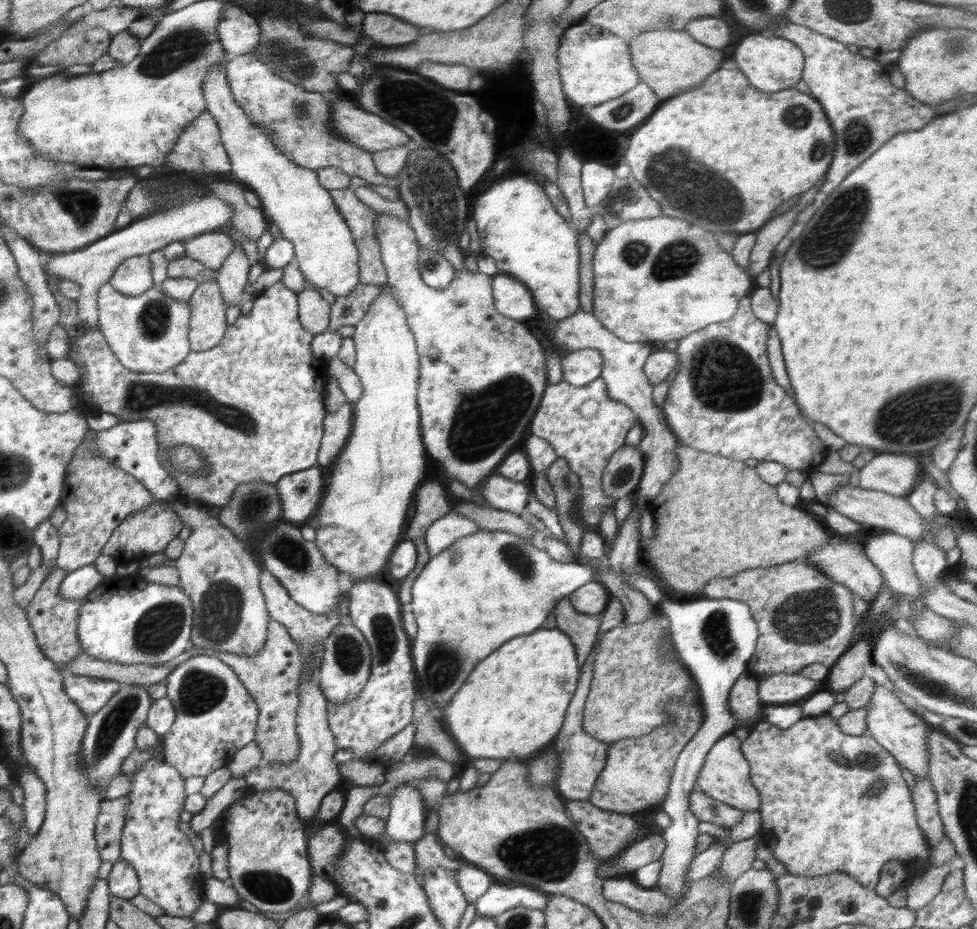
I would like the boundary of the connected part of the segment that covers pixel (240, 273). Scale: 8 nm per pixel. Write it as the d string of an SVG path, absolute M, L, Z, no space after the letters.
M233 245L232 253L216 270L216 280L226 306L241 304L247 295L244 287L249 276L250 261L240 245Z

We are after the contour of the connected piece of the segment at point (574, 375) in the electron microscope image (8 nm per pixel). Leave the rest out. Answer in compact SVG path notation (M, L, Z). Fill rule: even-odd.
M584 348L561 358L563 378L572 386L586 386L594 382L602 372L602 354L594 348Z

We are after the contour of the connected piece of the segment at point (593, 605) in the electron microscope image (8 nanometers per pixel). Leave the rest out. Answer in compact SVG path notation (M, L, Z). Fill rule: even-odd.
M594 580L577 588L568 599L579 612L592 616L604 612L611 595L602 583Z

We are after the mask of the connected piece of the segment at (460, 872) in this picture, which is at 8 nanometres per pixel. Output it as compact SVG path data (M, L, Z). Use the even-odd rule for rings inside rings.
M461 862L456 867L458 887L462 889L462 893L464 893L464 897L469 903L476 900L476 898L480 898L484 892L487 892L494 880L495 877L486 869L477 867L474 864Z

